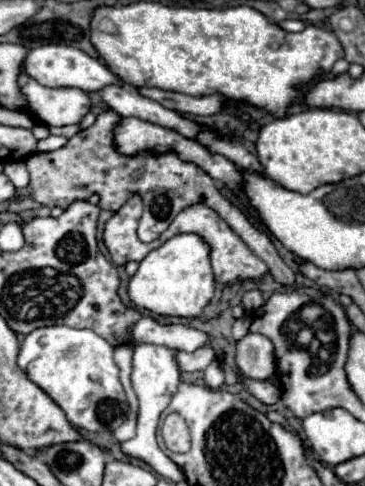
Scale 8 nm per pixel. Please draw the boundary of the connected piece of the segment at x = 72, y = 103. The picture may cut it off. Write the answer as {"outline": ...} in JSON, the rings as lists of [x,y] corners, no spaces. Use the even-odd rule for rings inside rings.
{"outline":[[[21,65],[19,73],[19,91],[27,101],[29,115],[47,127],[63,127],[79,123],[91,107],[91,101],[85,91],[71,89],[71,87],[43,87],[41,83],[35,83]]]}

